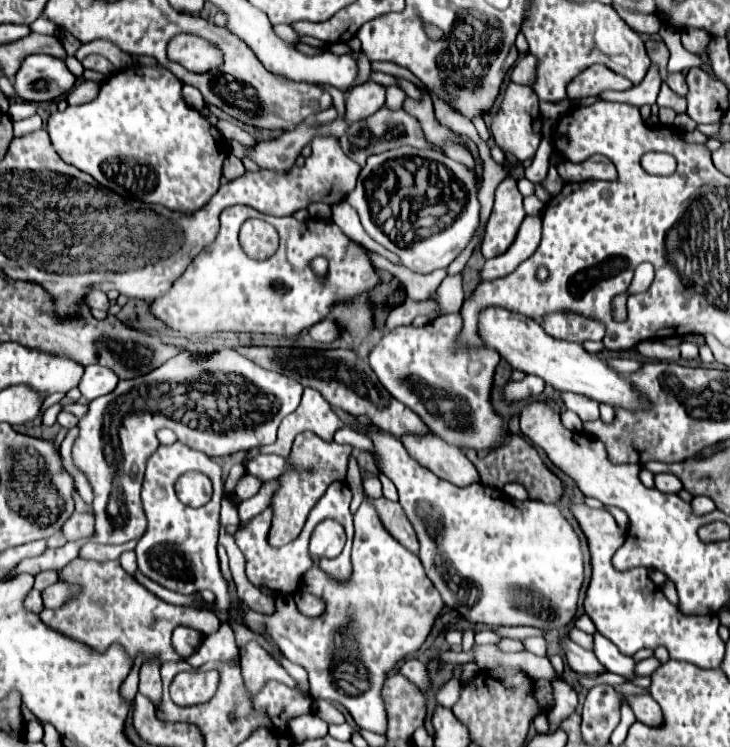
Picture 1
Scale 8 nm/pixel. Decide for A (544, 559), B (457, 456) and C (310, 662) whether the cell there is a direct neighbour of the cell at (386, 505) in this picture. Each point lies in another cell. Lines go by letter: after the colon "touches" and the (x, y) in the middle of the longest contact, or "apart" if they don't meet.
A: touches (411, 524)
B: apart
C: touches (388, 530)

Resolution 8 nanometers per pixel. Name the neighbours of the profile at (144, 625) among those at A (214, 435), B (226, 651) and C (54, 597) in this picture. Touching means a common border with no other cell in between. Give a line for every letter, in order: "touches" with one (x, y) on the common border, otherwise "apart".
A: touches (68, 564)
B: touches (215, 631)
C: touches (69, 601)

